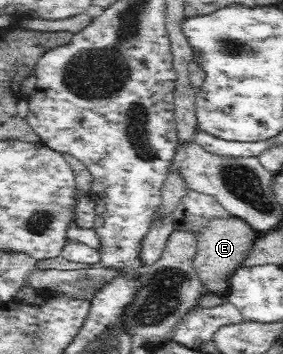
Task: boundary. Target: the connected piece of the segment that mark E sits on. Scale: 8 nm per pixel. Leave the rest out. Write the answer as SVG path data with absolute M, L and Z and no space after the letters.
M229 216L228 218L214 217L205 221L196 233L196 256L193 267L199 278L205 284L204 293L224 295L228 288L228 277L234 270L242 267L243 260L247 257L247 250L257 238L256 231L247 225L245 220Z

